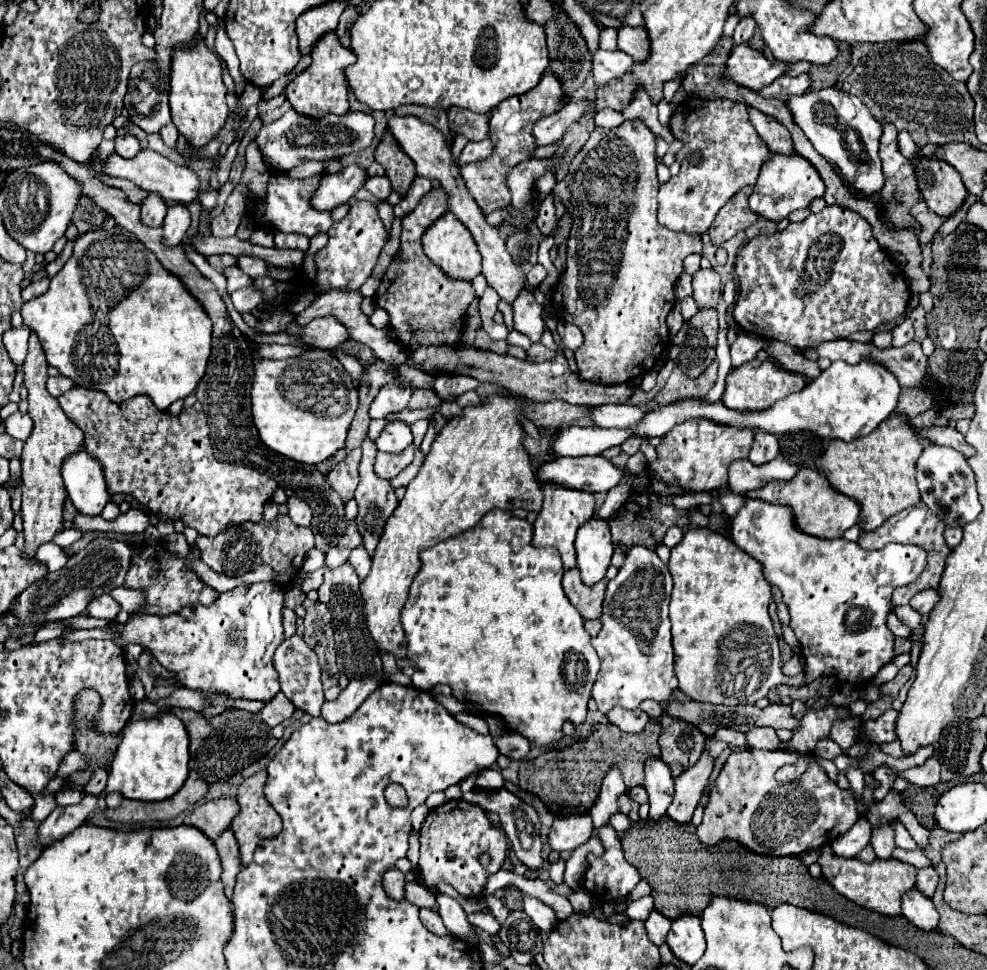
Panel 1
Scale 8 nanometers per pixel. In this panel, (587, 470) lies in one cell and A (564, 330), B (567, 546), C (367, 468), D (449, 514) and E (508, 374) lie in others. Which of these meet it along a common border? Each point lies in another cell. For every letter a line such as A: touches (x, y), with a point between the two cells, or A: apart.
A: apart
B: touches (567, 486)
C: apart
D: touches (536, 477)
E: apart

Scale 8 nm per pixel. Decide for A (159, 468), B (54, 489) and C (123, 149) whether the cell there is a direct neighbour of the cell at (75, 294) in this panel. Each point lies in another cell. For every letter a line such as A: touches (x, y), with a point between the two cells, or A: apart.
A: touches (124, 400)
B: touches (41, 346)
C: apart

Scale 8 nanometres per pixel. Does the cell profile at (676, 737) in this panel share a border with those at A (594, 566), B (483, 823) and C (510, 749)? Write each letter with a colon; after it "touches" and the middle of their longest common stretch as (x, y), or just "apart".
A: apart
B: apart
C: apart

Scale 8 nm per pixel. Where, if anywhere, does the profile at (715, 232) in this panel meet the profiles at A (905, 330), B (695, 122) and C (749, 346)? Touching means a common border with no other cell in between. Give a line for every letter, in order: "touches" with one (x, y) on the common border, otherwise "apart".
A: apart
B: touches (727, 202)
C: apart

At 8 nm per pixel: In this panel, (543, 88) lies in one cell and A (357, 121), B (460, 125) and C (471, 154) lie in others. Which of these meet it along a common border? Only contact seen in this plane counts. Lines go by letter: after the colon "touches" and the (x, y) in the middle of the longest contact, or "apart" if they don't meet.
A: apart
B: touches (489, 125)
C: touches (485, 157)

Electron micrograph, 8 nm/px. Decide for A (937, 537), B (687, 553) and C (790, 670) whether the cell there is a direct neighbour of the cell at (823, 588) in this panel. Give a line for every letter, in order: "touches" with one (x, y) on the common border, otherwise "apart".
A: touches (900, 543)
B: touches (753, 558)
C: touches (804, 660)

